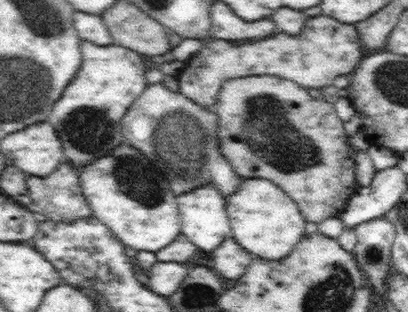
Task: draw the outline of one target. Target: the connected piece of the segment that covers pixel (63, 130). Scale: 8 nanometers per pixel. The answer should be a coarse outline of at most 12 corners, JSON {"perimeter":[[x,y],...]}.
{"perimeter":[[82,40],[47,117],[77,167],[125,141],[146,57]]}

